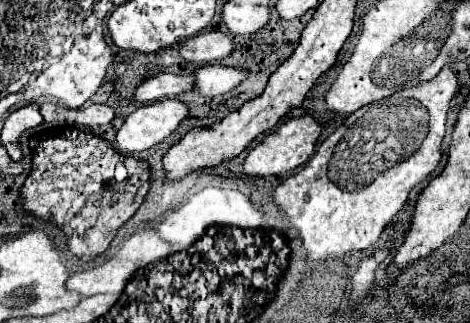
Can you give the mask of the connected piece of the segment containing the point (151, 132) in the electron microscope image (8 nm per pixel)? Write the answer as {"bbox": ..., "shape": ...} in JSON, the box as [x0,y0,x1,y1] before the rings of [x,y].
{"bbox":[114,99,188,153],"shape":[[[176,99],[142,105],[130,113],[116,133],[114,147],[120,153],[136,153],[166,139],[188,115],[188,107]]]}

